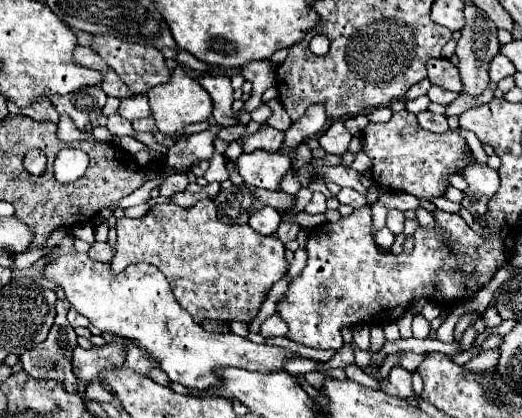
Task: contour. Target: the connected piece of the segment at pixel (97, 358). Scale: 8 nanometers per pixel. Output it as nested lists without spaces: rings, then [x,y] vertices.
[[[113,340],[103,346],[93,346],[91,350],[83,350],[81,346],[73,348],[73,372],[85,384],[97,380],[99,370],[111,366],[123,366],[127,356],[127,344],[123,340]]]

